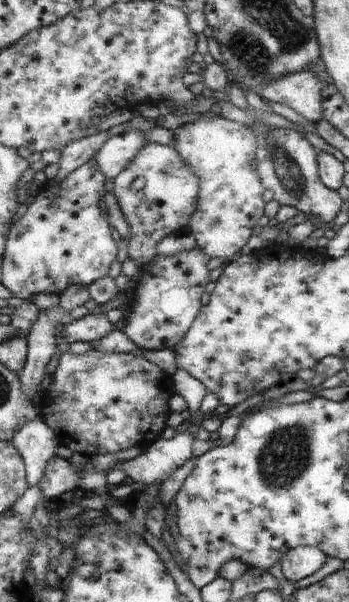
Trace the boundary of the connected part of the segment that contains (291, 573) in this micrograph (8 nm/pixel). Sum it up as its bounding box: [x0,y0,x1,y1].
[279,546,326,582]

